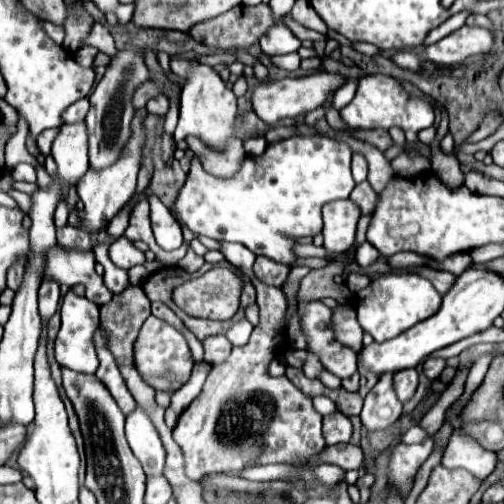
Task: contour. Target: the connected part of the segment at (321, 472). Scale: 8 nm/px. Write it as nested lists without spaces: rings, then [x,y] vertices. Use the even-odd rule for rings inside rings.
[[[321,464],[317,470],[317,476],[323,484],[337,484],[345,478],[345,470],[339,466],[333,466],[333,464]]]

